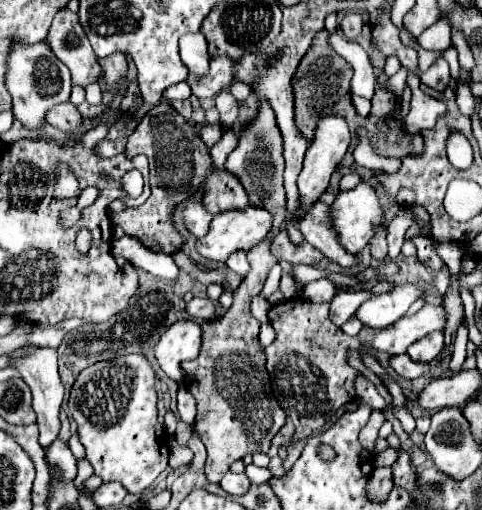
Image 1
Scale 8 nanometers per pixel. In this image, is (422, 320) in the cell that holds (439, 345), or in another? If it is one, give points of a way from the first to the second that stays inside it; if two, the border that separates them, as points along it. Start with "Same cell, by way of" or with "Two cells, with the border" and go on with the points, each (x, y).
Two cells, with the border (407, 352), (407, 349), (413, 343), (419, 342), (419, 339), (423, 339), (423, 337), (430, 335), (431, 333), (433, 333), (433, 331), (443, 332)

